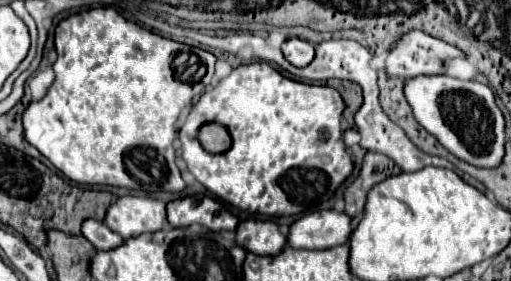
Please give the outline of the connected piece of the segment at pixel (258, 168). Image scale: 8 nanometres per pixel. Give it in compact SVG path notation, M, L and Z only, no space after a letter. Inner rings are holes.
M252 63L234 69L226 79L222 79L212 91L204 93L200 101L192 107L186 123L180 129L180 143L182 143L182 157L188 163L190 173L218 199L248 211L260 213L270 217L282 215L300 215L314 211L322 201L328 201L336 189L352 175L354 161L346 151L342 139L342 111L344 99L332 87L316 87L292 81L282 77L274 67L268 63ZM216 121L228 127L232 135L232 147L226 153L210 155L202 149L198 141L198 129L204 123Z

